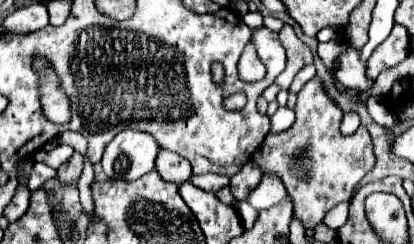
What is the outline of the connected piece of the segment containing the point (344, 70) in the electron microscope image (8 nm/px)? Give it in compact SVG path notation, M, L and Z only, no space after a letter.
M347 48L335 62L335 76L347 88L357 88L361 92L373 86L373 80L365 76L365 64L359 60L359 52L355 48Z

